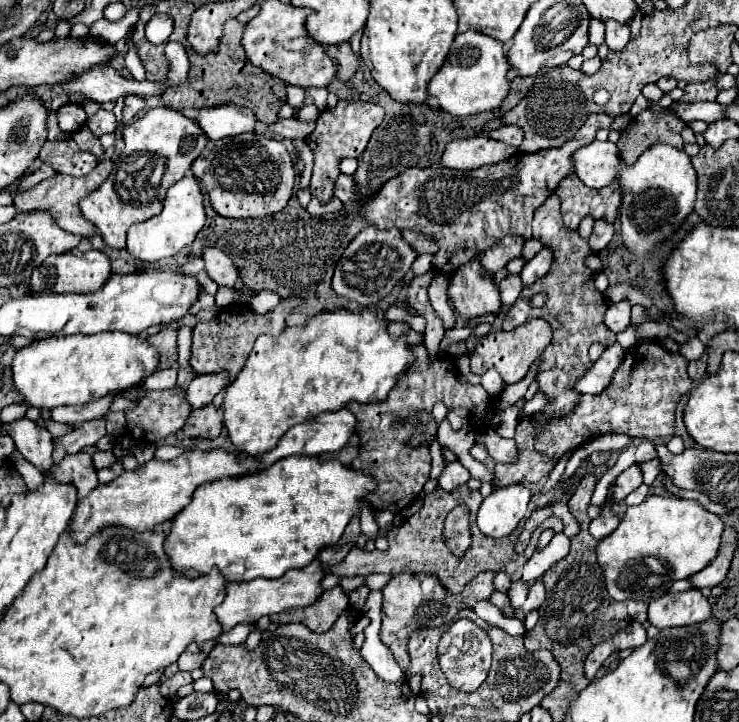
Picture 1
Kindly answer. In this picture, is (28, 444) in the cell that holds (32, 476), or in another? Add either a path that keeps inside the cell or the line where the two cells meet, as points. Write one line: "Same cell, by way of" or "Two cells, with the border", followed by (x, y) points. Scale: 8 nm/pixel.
Two cells, with the border (16, 449), (27, 462), (33, 464), (39, 472), (46, 475)

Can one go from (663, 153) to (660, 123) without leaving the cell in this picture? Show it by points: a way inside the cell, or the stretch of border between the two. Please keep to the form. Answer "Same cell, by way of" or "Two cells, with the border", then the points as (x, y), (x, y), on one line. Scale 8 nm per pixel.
Two cells, with the border (616, 143), (620, 150), (622, 163), (626, 165), (633, 165), (647, 148), (653, 147), (653, 144), (670, 144), (679, 150), (683, 149)

